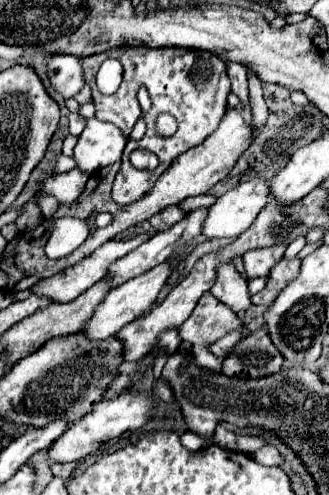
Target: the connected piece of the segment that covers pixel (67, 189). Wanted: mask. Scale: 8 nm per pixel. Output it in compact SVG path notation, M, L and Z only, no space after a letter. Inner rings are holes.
M78 167L63 172L63 174L53 174L53 176L49 174L41 182L39 194L51 194L59 200L59 204L75 202L79 198L79 194L83 192L87 178L89 176L85 176L85 172L82 172Z

